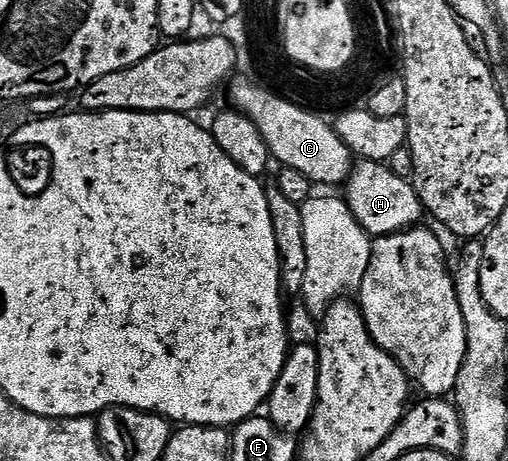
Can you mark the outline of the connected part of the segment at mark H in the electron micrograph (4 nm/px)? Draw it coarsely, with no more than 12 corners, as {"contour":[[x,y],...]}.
{"contour":[[359,160],[345,191],[372,238],[414,228],[423,204],[410,179]]}

